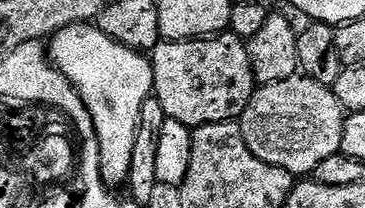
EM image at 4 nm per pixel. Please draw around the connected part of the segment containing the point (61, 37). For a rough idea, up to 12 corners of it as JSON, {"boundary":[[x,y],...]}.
{"boundary":[[92,23],[47,58],[93,119],[101,177],[127,184],[149,56]]}

